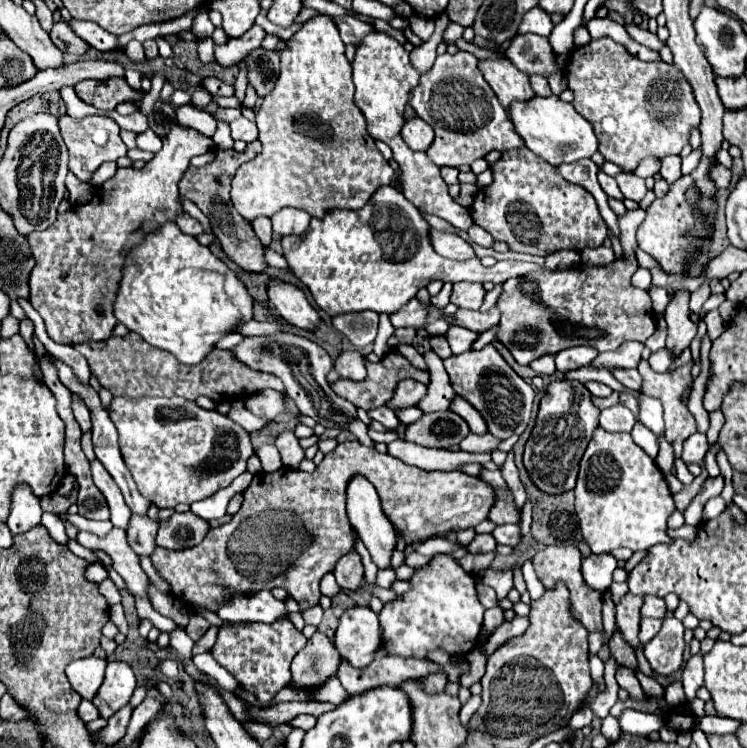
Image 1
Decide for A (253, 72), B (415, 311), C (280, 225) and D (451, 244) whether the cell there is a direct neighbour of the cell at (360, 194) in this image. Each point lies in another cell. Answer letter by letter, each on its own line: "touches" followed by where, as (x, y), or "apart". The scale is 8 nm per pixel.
A: touches (278, 75)
B: apart
C: touches (293, 207)
D: apart

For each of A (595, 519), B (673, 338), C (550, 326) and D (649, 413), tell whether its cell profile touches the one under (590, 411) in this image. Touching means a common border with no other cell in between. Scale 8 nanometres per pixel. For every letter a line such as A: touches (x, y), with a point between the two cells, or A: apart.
A: touches (582, 457)
B: apart
C: apart
D: apart

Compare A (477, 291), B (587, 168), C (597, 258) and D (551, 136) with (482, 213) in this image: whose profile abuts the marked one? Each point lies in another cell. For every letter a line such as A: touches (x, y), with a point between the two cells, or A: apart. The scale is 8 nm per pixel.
A: apart
B: touches (586, 190)
C: touches (590, 246)
D: touches (538, 155)

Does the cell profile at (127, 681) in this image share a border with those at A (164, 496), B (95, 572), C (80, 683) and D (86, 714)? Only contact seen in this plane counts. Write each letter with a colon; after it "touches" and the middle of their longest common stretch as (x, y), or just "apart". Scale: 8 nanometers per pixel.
A: apart
B: apart
C: touches (102, 680)
D: touches (96, 708)

